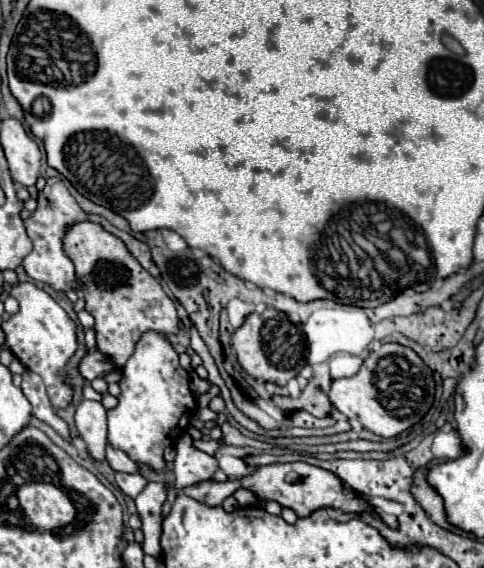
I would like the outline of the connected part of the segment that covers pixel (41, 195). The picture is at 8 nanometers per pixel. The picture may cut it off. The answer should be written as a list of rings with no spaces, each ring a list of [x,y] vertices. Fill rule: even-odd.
[[[48,178],[46,180],[46,186],[42,192],[38,192],[38,208],[32,212],[30,218],[24,220],[24,226],[26,226],[26,232],[34,244],[32,252],[22,260],[22,266],[26,270],[26,274],[30,278],[34,278],[36,282],[42,282],[42,284],[48,284],[52,286],[54,290],[62,290],[62,292],[68,292],[68,290],[76,290],[80,292],[80,284],[76,282],[76,276],[74,276],[74,266],[72,266],[72,260],[64,254],[62,250],[62,236],[64,236],[64,228],[72,222],[80,222],[80,220],[92,220],[92,222],[98,222],[100,226],[104,226],[104,230],[116,234],[124,244],[126,248],[130,250],[130,254],[148,270],[150,264],[152,264],[152,258],[150,258],[150,248],[146,242],[140,242],[136,240],[132,234],[128,232],[122,232],[118,230],[116,226],[112,226],[104,216],[98,216],[98,214],[88,214],[84,212],[78,202],[72,198],[72,194],[66,190],[64,182],[60,178]]]

